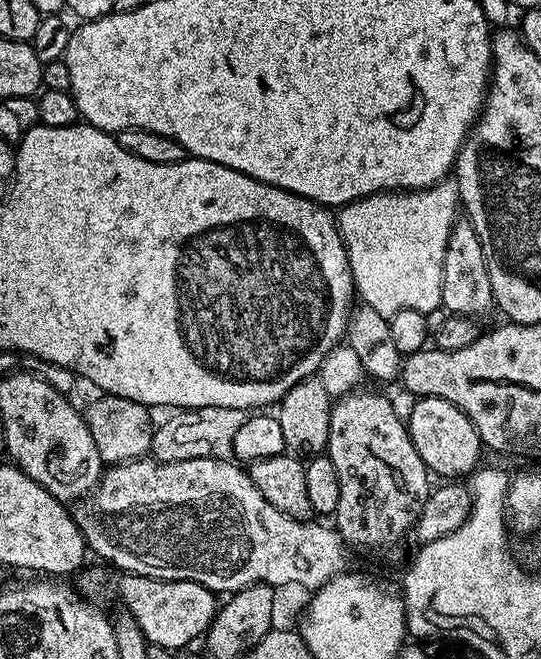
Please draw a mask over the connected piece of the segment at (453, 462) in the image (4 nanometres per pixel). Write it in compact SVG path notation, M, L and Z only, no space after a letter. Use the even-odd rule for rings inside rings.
M422 396L415 402L417 404L409 410L408 416L406 412L406 427L414 450L418 450L418 458L422 458L433 477L467 477L481 463L482 445L478 430L474 430L474 422L470 422L470 418L458 410L454 402L446 402L446 398Z

